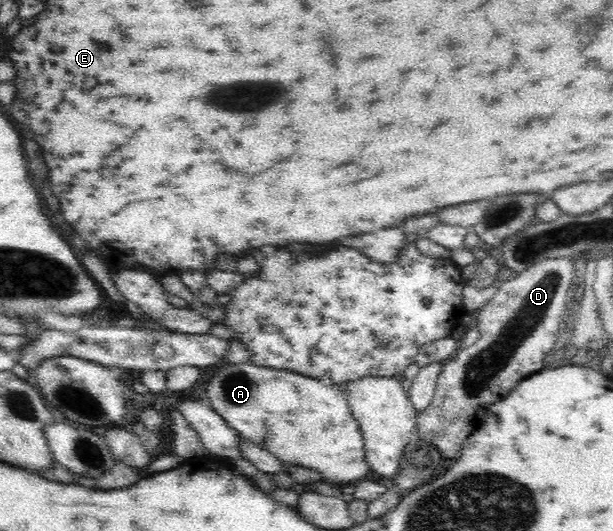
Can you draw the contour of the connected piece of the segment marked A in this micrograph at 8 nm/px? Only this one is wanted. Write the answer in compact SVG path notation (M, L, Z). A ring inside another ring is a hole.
M240 363L225 365L217 375L208 381L207 396L212 403L212 408L219 414L229 427L232 427L241 438L256 443L259 447L269 450L277 459L286 464L303 466L320 473L324 479L336 486L356 484L370 471L369 462L365 455L365 442L359 422L353 417L347 401L345 389L330 386L294 371L280 370L271 367L261 367L255 363ZM277 385L293 385L299 393L299 407L289 413L273 411L275 407L275 393L273 387Z

